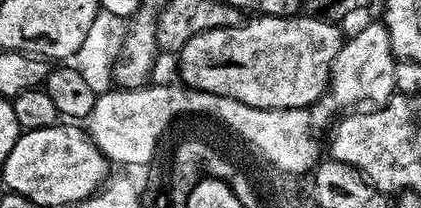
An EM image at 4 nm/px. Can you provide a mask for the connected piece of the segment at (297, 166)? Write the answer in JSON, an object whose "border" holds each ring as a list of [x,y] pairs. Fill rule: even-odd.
{"border":[[[376,19],[369,25],[362,26],[360,33],[353,35],[352,57],[344,55],[334,59],[332,67],[336,72],[333,72],[332,78],[328,80],[328,92],[315,105],[309,105],[306,109],[259,109],[240,103],[238,99],[230,99],[229,96],[202,92],[201,89],[192,89],[178,83],[150,83],[140,89],[117,88],[99,94],[94,110],[86,119],[86,132],[109,162],[146,165],[155,155],[158,141],[172,121],[180,115],[187,117],[191,112],[195,112],[199,117],[208,115],[233,129],[245,146],[254,141],[260,149],[264,149],[267,159],[276,161],[286,174],[308,175],[321,160],[322,134],[333,124],[337,114],[363,106],[360,105],[363,101],[373,101],[373,106],[380,107],[394,96],[396,63],[397,58],[393,56],[390,47],[390,35],[383,20]],[[340,68],[352,69],[352,85],[348,82],[347,75],[340,73]]]}

